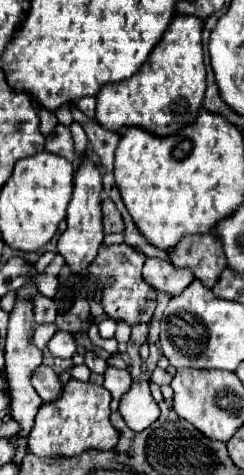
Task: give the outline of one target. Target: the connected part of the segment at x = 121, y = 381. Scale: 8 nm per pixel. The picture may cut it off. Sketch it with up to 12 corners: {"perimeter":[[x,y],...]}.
{"perimeter":[[109,368],[105,384],[109,394],[119,400],[131,386],[127,370]]}

